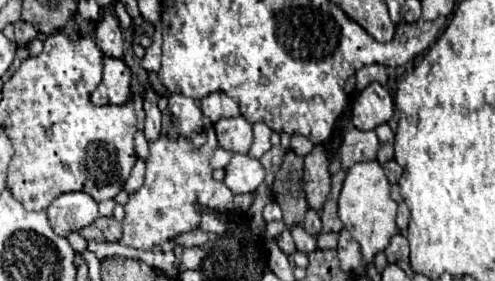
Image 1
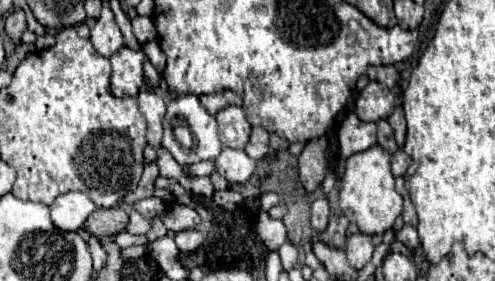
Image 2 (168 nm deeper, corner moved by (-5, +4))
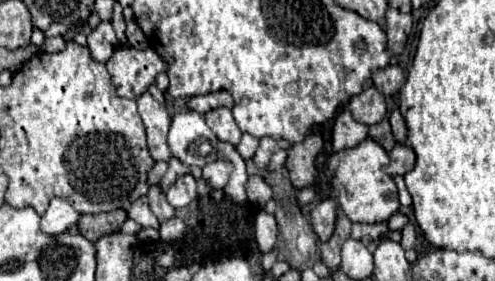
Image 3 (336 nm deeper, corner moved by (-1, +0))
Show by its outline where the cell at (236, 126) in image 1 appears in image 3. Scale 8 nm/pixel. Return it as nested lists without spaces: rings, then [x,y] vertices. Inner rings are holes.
[[[221,106],[221,108],[213,108],[213,110],[209,110],[203,118],[205,118],[207,126],[213,130],[213,134],[215,134],[219,140],[229,142],[229,144],[233,144],[233,146],[239,144],[239,140],[241,140],[241,130],[239,130],[239,126],[235,124],[233,114],[231,114],[229,108],[223,108],[223,106]]]

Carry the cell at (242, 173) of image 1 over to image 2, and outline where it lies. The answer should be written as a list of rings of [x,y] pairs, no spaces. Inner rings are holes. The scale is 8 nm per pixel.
[[[223,148],[215,164],[217,172],[225,176],[231,184],[245,184],[255,174],[257,168],[257,160],[249,158],[243,150],[235,148]]]

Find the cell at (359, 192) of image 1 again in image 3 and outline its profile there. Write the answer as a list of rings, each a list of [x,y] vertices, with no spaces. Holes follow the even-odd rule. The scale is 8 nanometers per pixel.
[[[369,136],[353,148],[331,154],[327,162],[329,182],[337,192],[337,202],[341,210],[349,216],[351,222],[363,222],[363,224],[385,222],[391,218],[391,214],[399,210],[397,186],[393,178],[385,172],[387,164],[389,164],[389,154],[381,148],[381,144],[377,144]]]

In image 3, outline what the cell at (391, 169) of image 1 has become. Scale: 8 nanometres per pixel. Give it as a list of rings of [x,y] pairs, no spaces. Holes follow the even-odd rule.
[[[395,144],[395,148],[389,152],[391,164],[385,168],[391,176],[407,174],[415,166],[415,152],[407,144]]]

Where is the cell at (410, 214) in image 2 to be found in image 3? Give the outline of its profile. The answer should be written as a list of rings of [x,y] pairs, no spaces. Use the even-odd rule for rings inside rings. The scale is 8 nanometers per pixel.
[[[413,222],[405,224],[405,228],[401,230],[401,246],[403,246],[405,250],[413,248],[413,246],[415,246],[415,238],[417,238],[417,228],[415,228],[415,224],[413,224]]]

